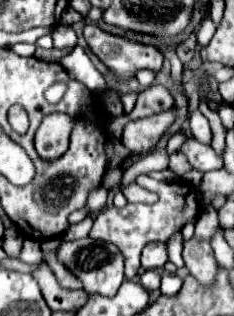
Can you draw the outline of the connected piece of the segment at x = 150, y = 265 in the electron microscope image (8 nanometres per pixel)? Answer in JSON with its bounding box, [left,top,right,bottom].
[142,242,168,270]

